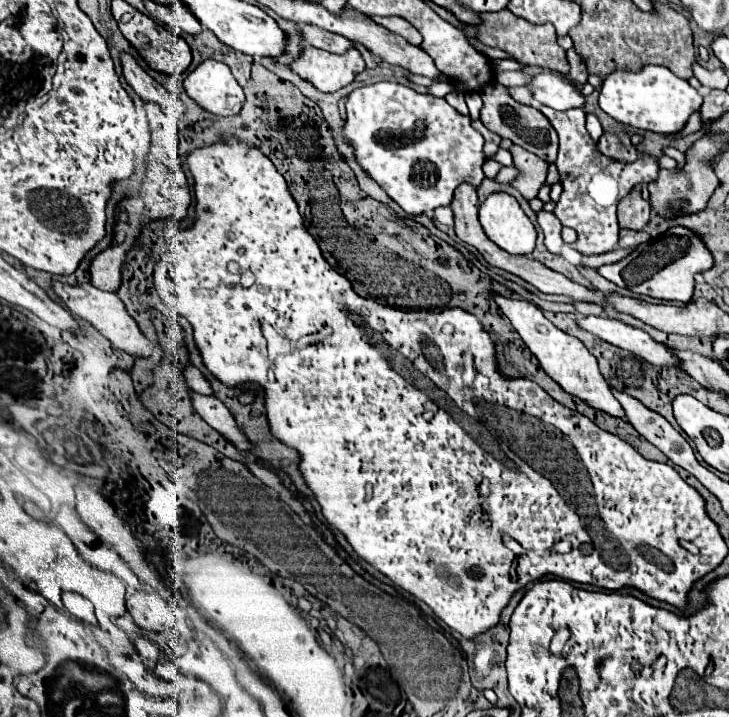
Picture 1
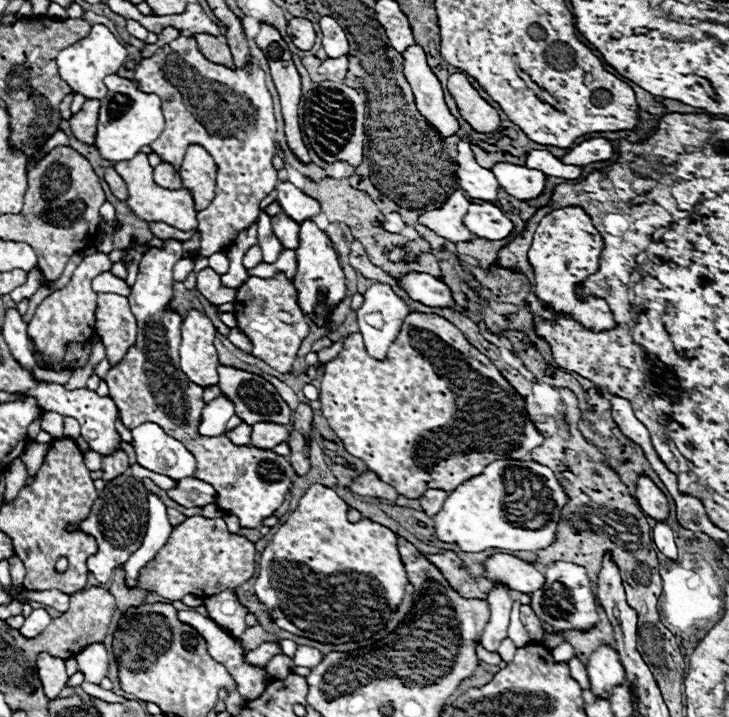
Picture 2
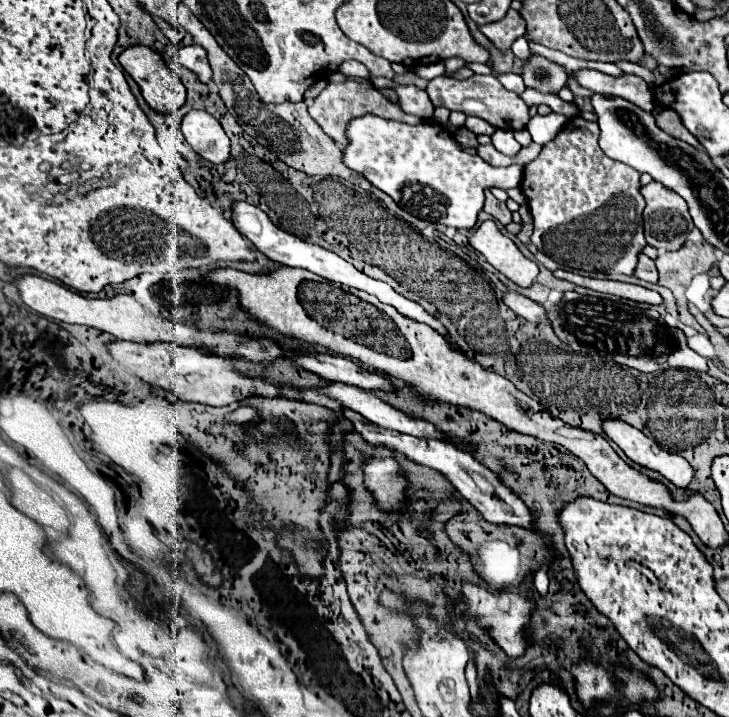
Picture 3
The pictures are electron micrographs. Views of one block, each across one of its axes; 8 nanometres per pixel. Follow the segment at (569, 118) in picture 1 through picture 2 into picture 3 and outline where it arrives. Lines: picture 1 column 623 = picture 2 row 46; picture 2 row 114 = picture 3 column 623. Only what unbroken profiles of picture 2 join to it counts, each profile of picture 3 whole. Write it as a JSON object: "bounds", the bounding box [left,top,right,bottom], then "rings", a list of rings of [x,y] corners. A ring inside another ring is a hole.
{"bounds":[520,116,646,274],"rings":[[[580,116],[570,118],[556,138],[542,146],[538,158],[524,166],[520,190],[526,196],[534,218],[532,242],[540,252],[548,254],[554,262],[570,272],[634,274],[638,254],[646,246],[642,232],[644,198],[640,196],[640,172],[608,158],[598,146],[598,134],[600,128],[596,122],[586,122]]]}

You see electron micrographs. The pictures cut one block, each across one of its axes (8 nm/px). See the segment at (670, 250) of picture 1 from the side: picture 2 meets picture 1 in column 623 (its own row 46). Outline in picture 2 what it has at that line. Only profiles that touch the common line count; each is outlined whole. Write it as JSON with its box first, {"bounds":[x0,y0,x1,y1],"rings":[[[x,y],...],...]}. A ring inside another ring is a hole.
{"bounds":[256,24,310,164],"rings":[[[262,24],[260,26],[260,32],[256,36],[256,44],[264,50],[268,62],[270,62],[270,74],[272,74],[272,80],[274,80],[274,86],[278,90],[278,96],[280,96],[280,104],[282,104],[282,116],[284,116],[284,134],[286,134],[286,144],[288,148],[292,150],[292,154],[302,162],[302,164],[308,164],[310,158],[308,158],[308,150],[302,142],[302,130],[300,130],[300,124],[298,124],[298,102],[300,102],[300,74],[296,72],[296,66],[292,62],[292,54],[286,46],[286,42],[282,40],[282,36],[278,34],[278,30],[274,30],[272,26],[266,26]]]}

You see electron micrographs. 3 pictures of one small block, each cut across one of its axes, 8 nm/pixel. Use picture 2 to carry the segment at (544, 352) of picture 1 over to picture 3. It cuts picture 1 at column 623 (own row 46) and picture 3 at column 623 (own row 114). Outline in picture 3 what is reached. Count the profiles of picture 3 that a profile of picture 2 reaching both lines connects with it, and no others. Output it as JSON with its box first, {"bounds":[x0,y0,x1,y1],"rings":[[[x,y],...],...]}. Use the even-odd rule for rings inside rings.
{"bounds":[602,420,694,490],"rings":[[[604,420],[602,426],[606,436],[618,444],[618,448],[626,454],[626,458],[652,472],[662,474],[668,482],[672,482],[680,490],[690,488],[694,480],[694,470],[682,456],[662,450],[652,438],[628,426],[626,422]]]}

